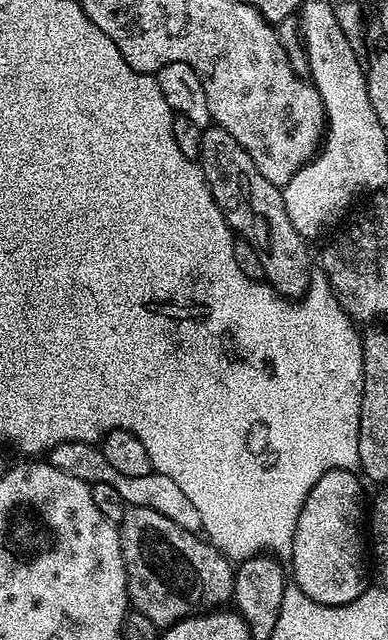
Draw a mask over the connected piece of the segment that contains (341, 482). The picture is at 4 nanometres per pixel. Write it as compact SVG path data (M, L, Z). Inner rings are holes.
M348 469L325 472L308 493L293 532L293 551L290 554L293 582L321 605L347 605L368 587L364 565L362 487L356 476Z

